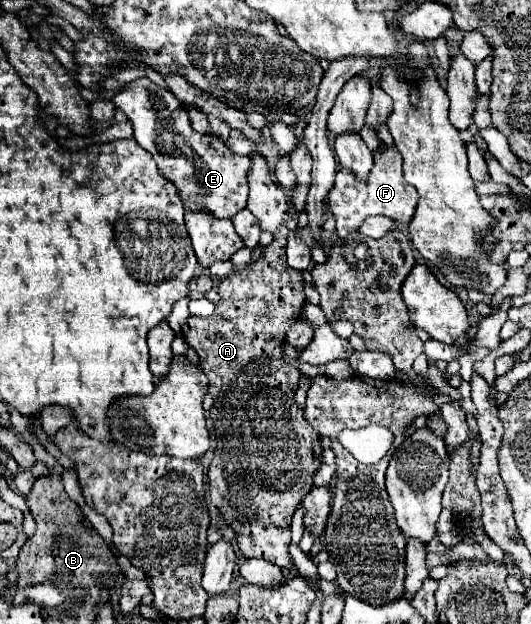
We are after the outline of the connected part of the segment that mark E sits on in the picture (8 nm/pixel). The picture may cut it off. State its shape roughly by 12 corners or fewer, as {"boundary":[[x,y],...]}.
{"boundary":[[148,78],[112,102],[188,208],[232,218],[250,160]]}

